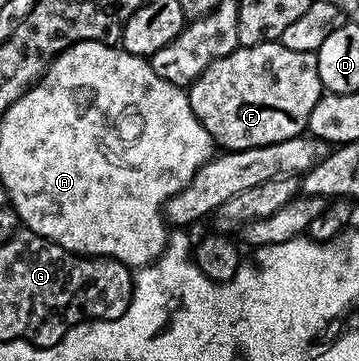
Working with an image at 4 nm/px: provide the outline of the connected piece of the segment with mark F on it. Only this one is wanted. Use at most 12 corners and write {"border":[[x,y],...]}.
{"border":[[238,46],[187,88],[222,151],[302,137],[317,55]]}

